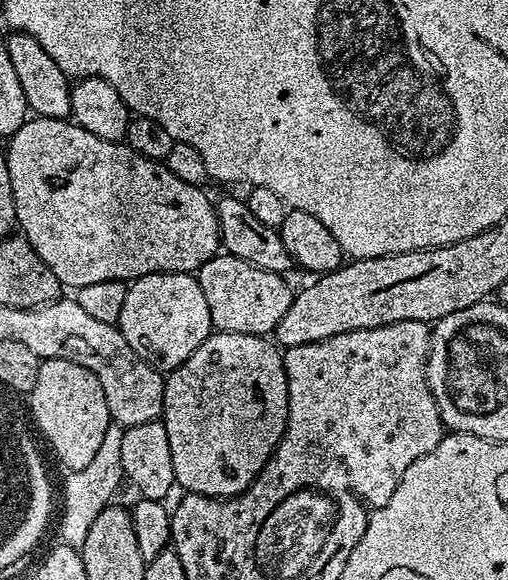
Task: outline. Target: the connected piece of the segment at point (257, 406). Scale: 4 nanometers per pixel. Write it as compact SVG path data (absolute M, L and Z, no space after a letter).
M213 332L206 341L198 344L194 352L178 369L167 375L164 384L164 413L162 421L166 437L170 440L170 460L174 460L175 485L189 494L201 494L211 498L232 498L242 493L260 474L260 469L272 457L277 444L282 440L288 419L288 381L284 371L284 355L267 337L259 334L239 334L238 332Z

